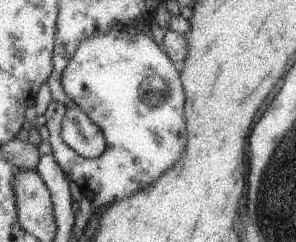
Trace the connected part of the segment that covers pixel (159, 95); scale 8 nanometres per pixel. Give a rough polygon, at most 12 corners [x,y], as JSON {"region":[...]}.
{"region":[[144,31],[82,41],[66,95],[105,148],[82,158],[43,115],[52,154],[91,210],[180,159],[184,91]]}

